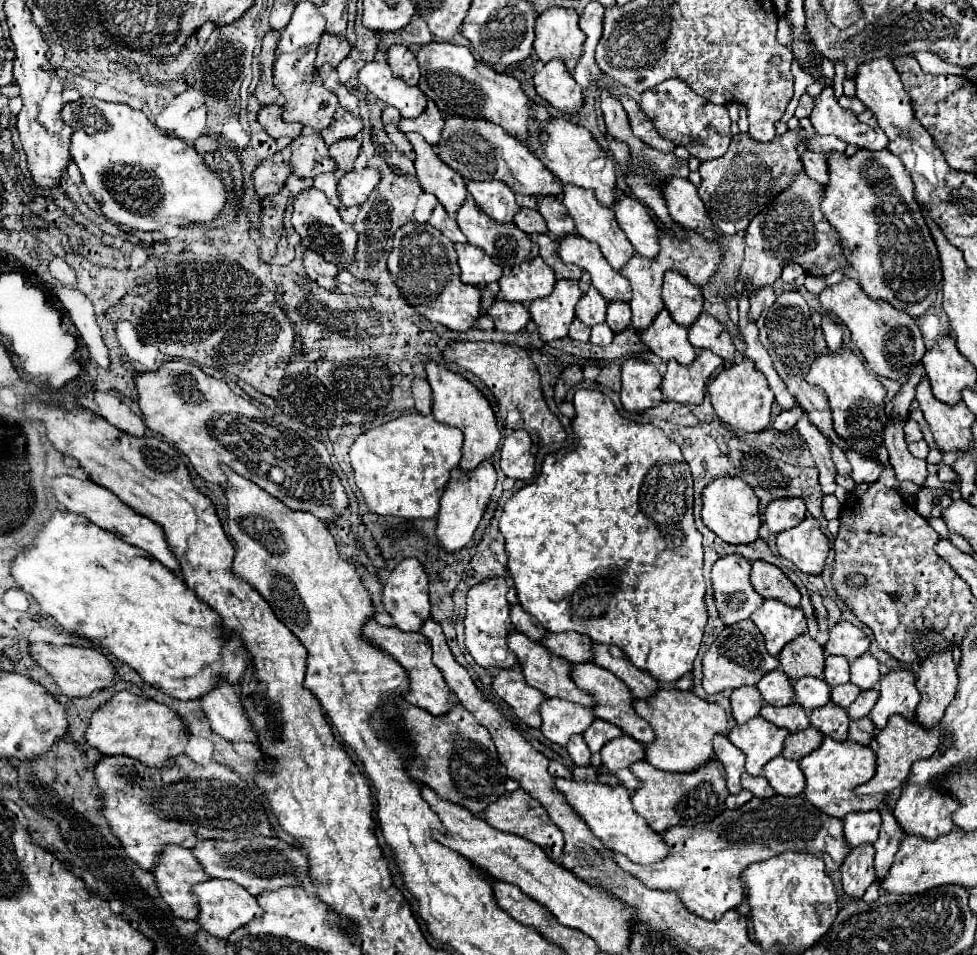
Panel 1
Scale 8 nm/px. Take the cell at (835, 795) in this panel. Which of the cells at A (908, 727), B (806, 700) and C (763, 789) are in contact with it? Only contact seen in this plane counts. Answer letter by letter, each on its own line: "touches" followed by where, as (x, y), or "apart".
A: touches (869, 780)
B: apart
C: apart

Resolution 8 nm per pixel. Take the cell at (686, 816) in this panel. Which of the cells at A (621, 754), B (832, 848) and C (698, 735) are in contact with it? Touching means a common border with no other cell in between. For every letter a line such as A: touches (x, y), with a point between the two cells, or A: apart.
A: touches (634, 774)
B: touches (693, 824)
C: touches (676, 771)

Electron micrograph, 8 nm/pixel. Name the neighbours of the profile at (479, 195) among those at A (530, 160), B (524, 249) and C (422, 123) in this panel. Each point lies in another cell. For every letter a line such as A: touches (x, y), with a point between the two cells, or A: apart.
A: touches (494, 179)
B: touches (486, 213)
C: apart

